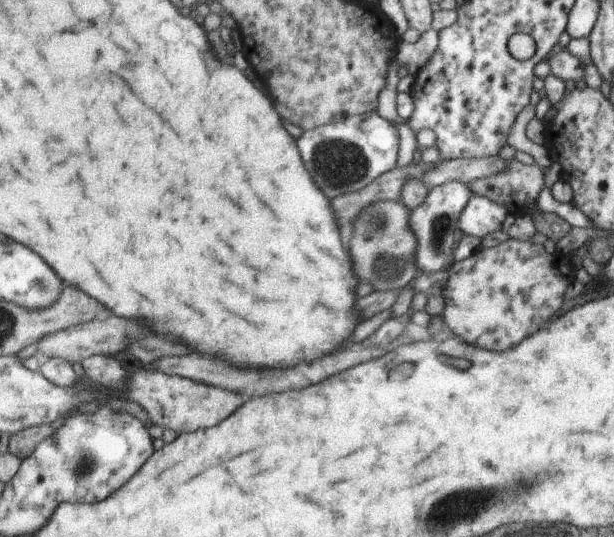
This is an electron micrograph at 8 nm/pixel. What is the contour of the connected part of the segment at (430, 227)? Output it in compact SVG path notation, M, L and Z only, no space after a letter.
M446 181L442 185L431 187L427 190L422 204L414 207L409 213L410 233L414 234L417 249L414 253L414 265L419 274L431 274L440 267L448 265L452 261L452 245L454 245L454 229L456 221L460 218L460 211L466 207L468 199L472 196L468 184L458 181Z

